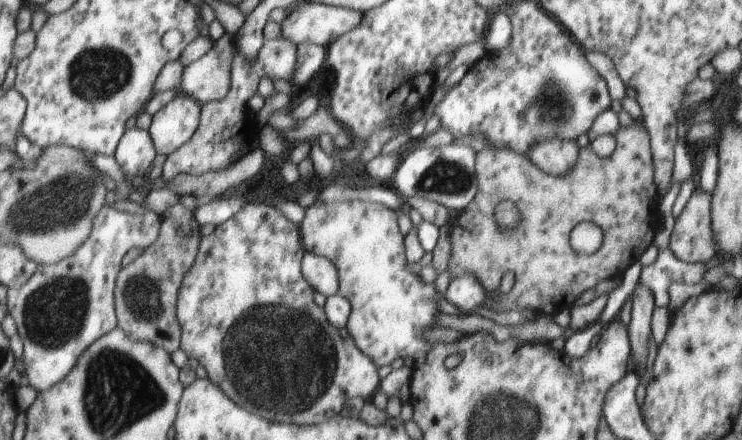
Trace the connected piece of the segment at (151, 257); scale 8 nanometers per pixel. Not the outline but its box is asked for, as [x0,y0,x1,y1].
[117,204,202,354]

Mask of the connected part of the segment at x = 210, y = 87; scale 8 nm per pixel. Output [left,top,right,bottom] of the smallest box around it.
[183,33,237,105]

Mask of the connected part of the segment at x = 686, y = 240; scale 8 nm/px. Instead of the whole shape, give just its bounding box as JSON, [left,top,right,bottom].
[670,186,716,263]

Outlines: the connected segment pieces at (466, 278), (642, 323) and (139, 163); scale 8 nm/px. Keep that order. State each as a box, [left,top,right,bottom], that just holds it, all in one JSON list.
[[444,274,488,317],[627,286,654,375],[116,127,158,176]]

